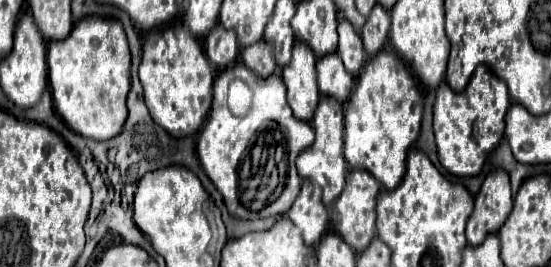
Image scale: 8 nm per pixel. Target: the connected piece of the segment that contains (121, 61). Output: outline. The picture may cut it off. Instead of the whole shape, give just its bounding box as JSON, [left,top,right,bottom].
[48,17,130,141]

